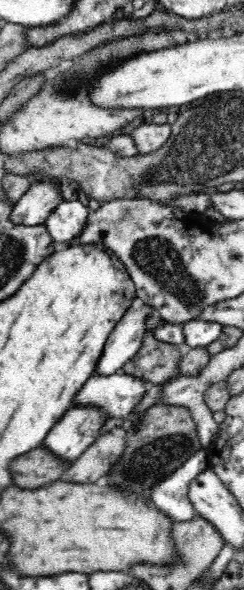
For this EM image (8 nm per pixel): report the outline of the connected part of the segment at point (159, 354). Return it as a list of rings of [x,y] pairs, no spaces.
[[[147,331],[137,355],[127,361],[119,372],[152,385],[165,383],[171,377],[177,377],[182,348],[157,340],[151,331]]]

